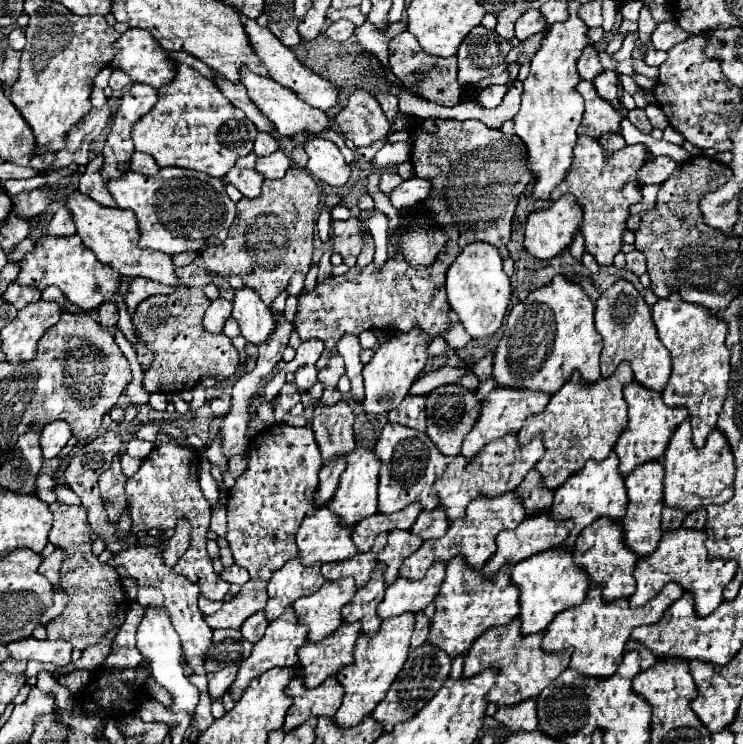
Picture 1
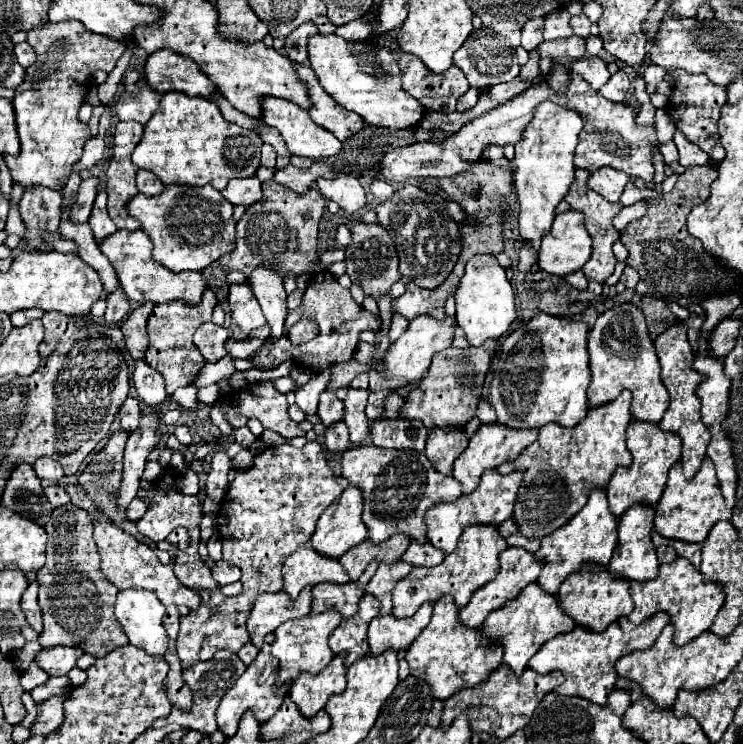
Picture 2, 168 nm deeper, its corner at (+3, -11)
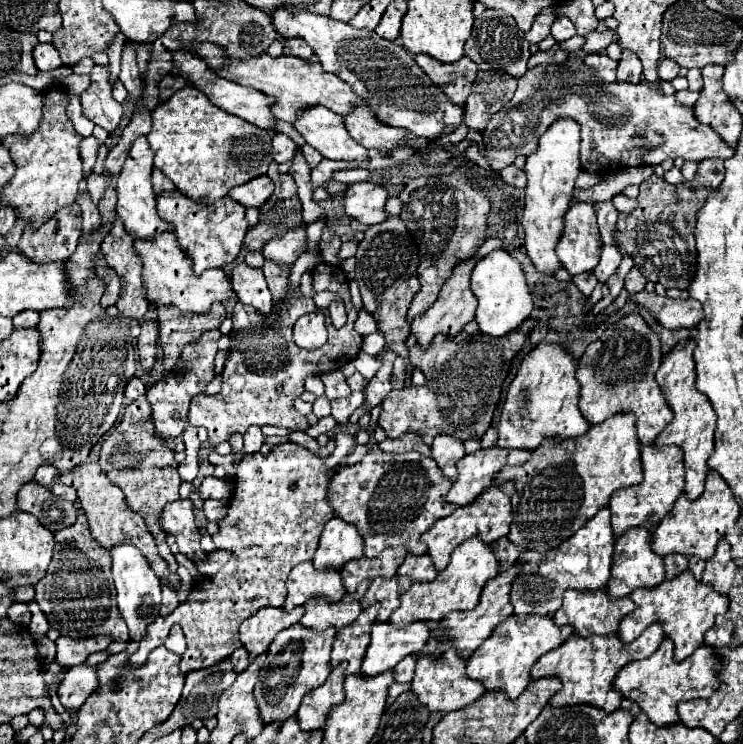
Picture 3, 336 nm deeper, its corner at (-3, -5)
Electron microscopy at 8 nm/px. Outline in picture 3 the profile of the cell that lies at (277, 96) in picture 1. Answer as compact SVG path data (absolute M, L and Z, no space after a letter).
M308 106L292 124L300 136L328 160L364 160L366 148L348 136L344 118L324 106Z

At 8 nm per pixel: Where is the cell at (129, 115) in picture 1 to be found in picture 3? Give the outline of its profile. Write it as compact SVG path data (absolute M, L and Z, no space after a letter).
M138 136L122 166L122 172L116 178L116 194L118 194L116 214L124 222L132 238L154 238L166 230L172 230L172 224L164 222L156 212L156 194L150 184L150 172L152 172L152 150L148 150L148 140L144 136Z

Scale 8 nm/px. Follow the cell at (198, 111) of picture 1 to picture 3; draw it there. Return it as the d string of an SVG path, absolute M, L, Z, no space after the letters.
M194 86L180 88L170 100L152 112L152 130L146 138L154 152L154 166L160 168L180 192L190 194L196 200L206 198L208 202L214 202L216 198L226 196L234 186L266 174L272 162L272 136L268 130L260 130L258 126L252 126L246 120L220 110Z

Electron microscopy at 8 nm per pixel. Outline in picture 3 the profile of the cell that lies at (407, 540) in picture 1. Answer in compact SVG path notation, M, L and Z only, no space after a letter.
M396 574L396 576L392 576L392 578L374 578L372 580L372 584L370 584L370 588L368 588L368 592L364 594L364 598L362 598L362 608L368 608L368 606L372 606L374 602L380 602L382 604L382 608L380 608L380 612L378 612L378 622L382 622L382 620L388 620L390 618L390 614L396 610L396 606L398 606L398 596L404 592L404 590L408 590L408 586L412 584L412 580L408 578L408 576L400 576L400 574Z

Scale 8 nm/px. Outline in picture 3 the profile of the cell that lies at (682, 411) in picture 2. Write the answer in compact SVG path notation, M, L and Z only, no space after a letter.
M692 338L680 340L664 358L656 372L656 382L660 384L670 408L674 410L674 418L664 428L664 432L658 434L656 444L676 444L684 450L684 466L686 466L686 488L684 492L690 498L698 498L704 492L704 480L708 474L708 458L714 450L714 428L716 428L716 414L710 406L708 398L696 390L696 374L694 374L694 360L692 352L696 348L696 342Z

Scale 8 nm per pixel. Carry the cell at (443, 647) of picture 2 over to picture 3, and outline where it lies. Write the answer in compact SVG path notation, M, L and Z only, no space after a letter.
M440 636L438 646L440 646L440 654L430 654L426 658L424 658L424 654L418 656L416 672L414 672L414 680L412 680L412 692L418 694L418 698L432 712L436 712L436 710L438 712L452 712L452 710L464 708L464 706L476 702L480 696L484 696L484 692L486 692L484 684L468 678L468 674L466 674L468 660L458 654L456 646L452 646L452 638Z

